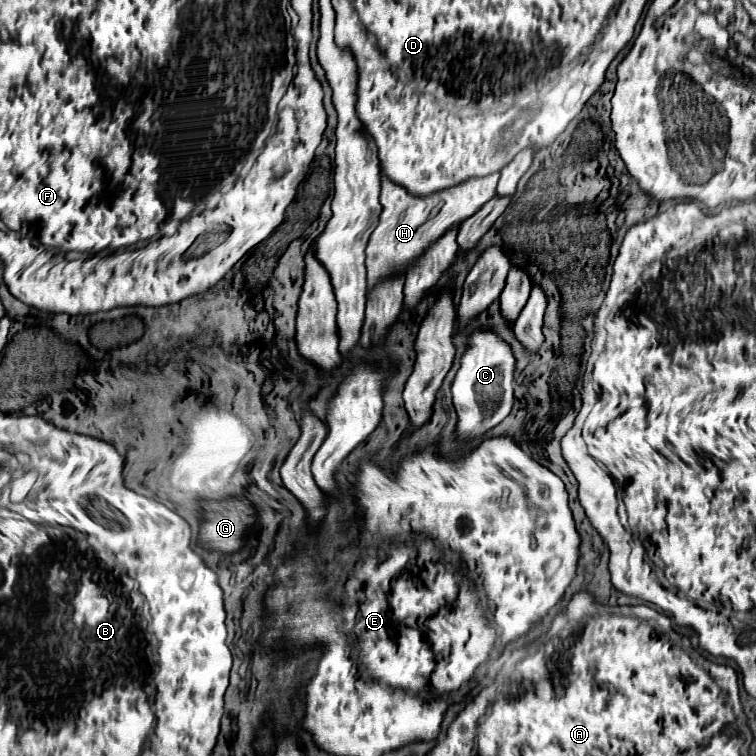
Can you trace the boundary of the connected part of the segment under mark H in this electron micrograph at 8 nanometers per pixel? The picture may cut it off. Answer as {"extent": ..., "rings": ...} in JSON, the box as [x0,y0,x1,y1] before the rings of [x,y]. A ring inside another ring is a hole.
{"extent":[367,173,499,291],"rings":[[[499,173],[481,179],[471,179],[463,185],[419,199],[409,195],[403,187],[391,183],[387,177],[383,177],[381,189],[383,213],[367,245],[367,283],[369,283],[367,289],[371,291],[375,285],[383,283],[389,277],[405,275],[409,267],[437,241],[437,237],[443,237],[443,233],[447,233],[453,227],[459,227],[465,221],[465,217],[475,215],[477,209],[495,195],[497,181]]]}

